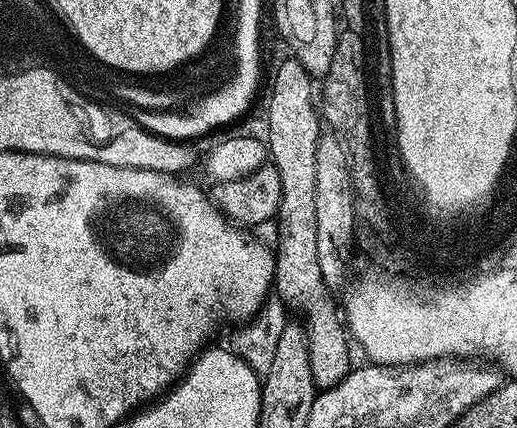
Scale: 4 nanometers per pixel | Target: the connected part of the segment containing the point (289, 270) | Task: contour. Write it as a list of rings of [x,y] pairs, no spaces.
[[[288,59],[278,66],[273,76],[273,89],[269,92],[267,152],[281,179],[281,201],[275,217],[278,236],[275,243],[275,292],[292,311],[294,308],[305,315],[303,323],[311,374],[318,389],[324,390],[333,388],[351,370],[351,340],[338,303],[336,306],[333,302],[334,293],[323,282],[323,274],[319,270],[319,250],[315,247],[315,150],[323,135],[319,108],[316,103],[313,105],[315,80],[303,62]]]

